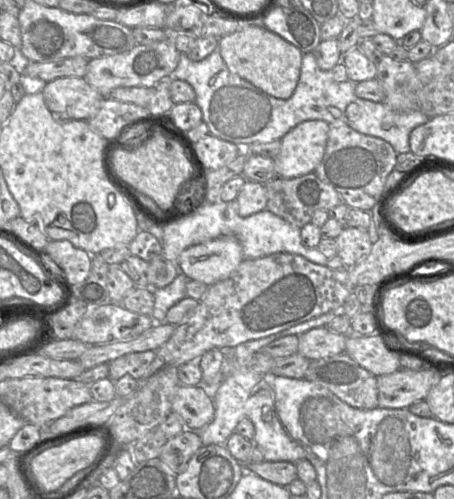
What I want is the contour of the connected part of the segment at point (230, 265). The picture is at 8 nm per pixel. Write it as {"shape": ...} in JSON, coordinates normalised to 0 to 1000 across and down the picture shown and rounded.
{"shape":[[[487,473],[405,499],[392,517],[392,549],[407,549],[414,559],[441,563],[458,573],[502,557],[537,519],[533,493],[515,473]]]}

